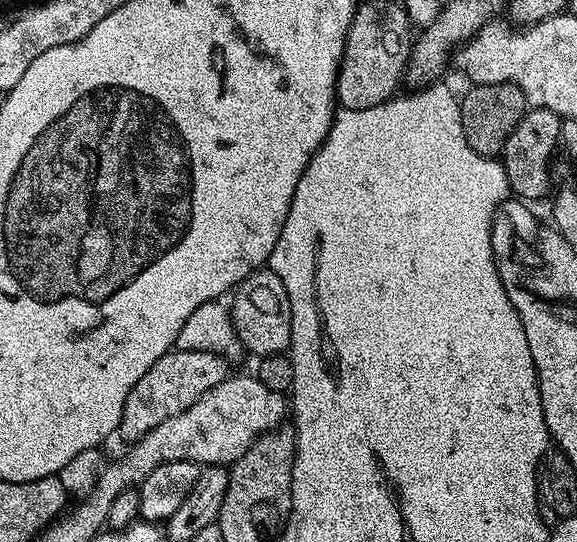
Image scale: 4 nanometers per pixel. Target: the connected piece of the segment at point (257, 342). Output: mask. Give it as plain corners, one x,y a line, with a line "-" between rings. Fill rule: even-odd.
267,268
257,270
236,287
231,298
232,323
249,355
283,355
289,349
292,331
290,300
286,288
282,288
282,280
278,280
274,271

